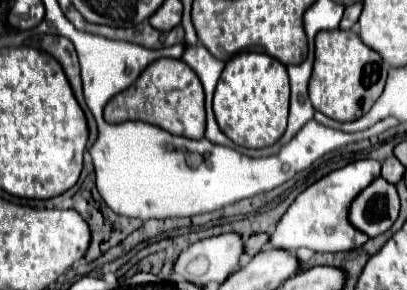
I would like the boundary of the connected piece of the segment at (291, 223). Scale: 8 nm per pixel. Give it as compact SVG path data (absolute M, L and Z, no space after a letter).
M356 160L314 182L290 204L290 208L278 222L276 230L270 234L270 246L286 248L288 252L298 252L300 248L306 248L312 252L330 254L360 248L368 238L348 222L348 208L350 202L378 176L380 176L378 160Z

